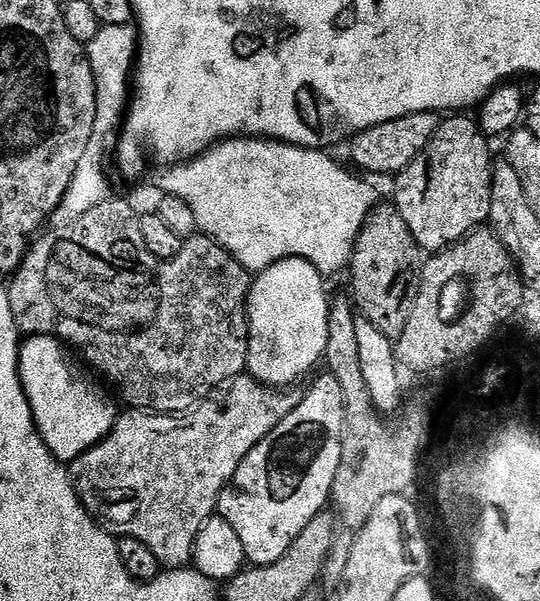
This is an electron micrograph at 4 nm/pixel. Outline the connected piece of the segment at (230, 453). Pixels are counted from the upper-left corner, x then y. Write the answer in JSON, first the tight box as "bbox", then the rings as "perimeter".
{"bbox":[71,375,301,569],"perimeter":[[[241,375],[230,379],[220,386],[211,397],[201,401],[195,409],[189,409],[183,415],[149,415],[144,411],[121,412],[116,419],[116,428],[111,429],[95,447],[87,449],[79,459],[71,462],[72,486],[76,489],[76,494],[80,497],[80,502],[83,503],[88,514],[109,533],[117,538],[133,537],[138,539],[142,543],[146,543],[146,547],[150,547],[150,551],[154,551],[154,555],[158,555],[161,566],[168,569],[183,569],[192,560],[198,531],[202,531],[204,524],[217,512],[220,492],[227,485],[232,484],[232,476],[238,471],[242,459],[246,459],[246,455],[250,455],[250,451],[254,451],[254,447],[258,447],[258,443],[262,443],[262,439],[266,439],[266,435],[270,435],[270,431],[274,431],[274,427],[278,427],[278,423],[282,423],[282,419],[286,419],[286,415],[290,415],[290,411],[294,411],[294,407],[298,407],[301,394],[292,392],[296,391],[277,391],[273,386],[263,385],[261,381],[254,380],[250,375]]]}

